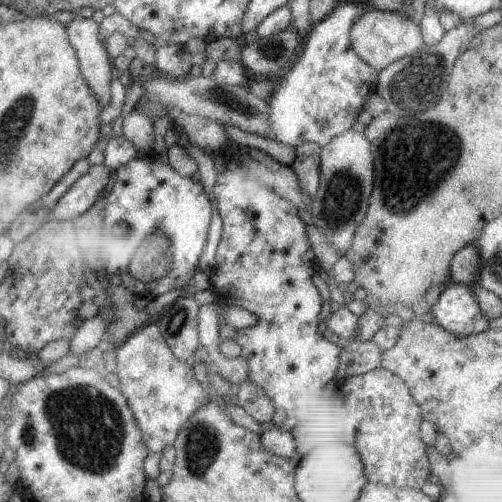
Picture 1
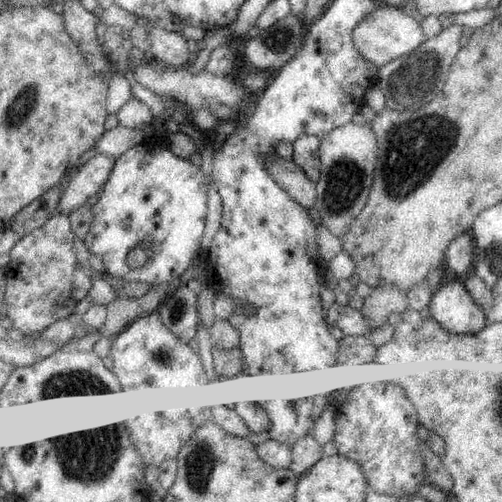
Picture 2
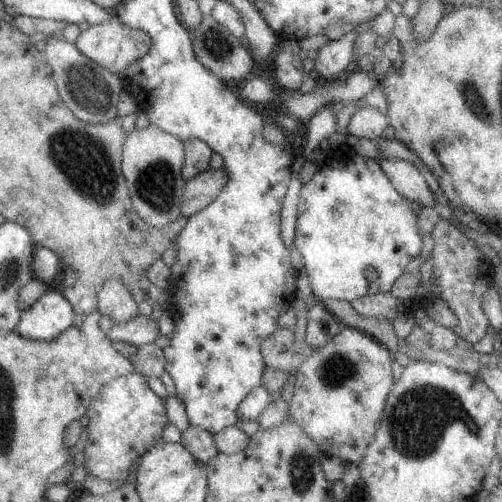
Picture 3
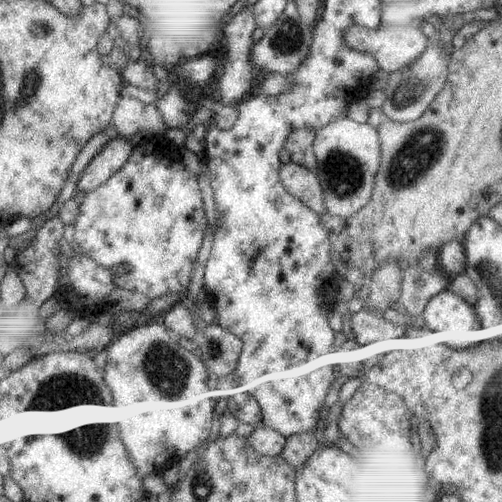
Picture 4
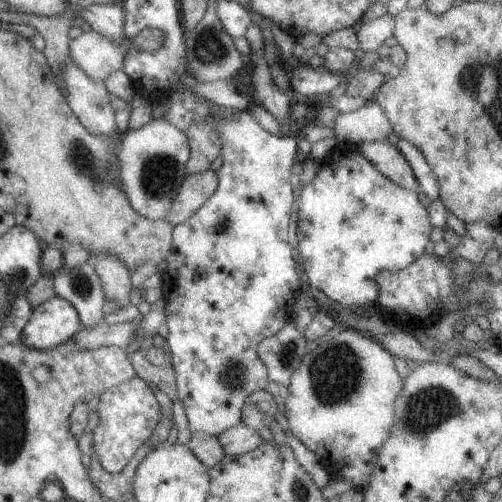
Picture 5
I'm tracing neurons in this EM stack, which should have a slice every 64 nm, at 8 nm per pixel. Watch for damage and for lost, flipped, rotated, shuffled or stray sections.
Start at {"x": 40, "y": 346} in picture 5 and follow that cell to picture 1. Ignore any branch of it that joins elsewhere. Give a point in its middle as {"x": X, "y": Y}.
{"x": 456, "y": 311}

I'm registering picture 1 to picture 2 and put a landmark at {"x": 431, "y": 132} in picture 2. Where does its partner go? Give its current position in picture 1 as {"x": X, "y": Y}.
{"x": 432, "y": 143}

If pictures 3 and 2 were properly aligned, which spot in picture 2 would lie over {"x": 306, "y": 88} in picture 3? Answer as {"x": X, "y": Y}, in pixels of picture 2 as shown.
{"x": 194, "y": 77}

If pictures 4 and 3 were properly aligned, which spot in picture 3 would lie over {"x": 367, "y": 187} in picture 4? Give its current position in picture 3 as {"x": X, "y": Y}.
{"x": 133, "y": 194}

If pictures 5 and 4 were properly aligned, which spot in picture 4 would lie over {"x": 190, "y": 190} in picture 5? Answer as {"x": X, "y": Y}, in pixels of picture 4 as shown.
{"x": 310, "y": 183}

